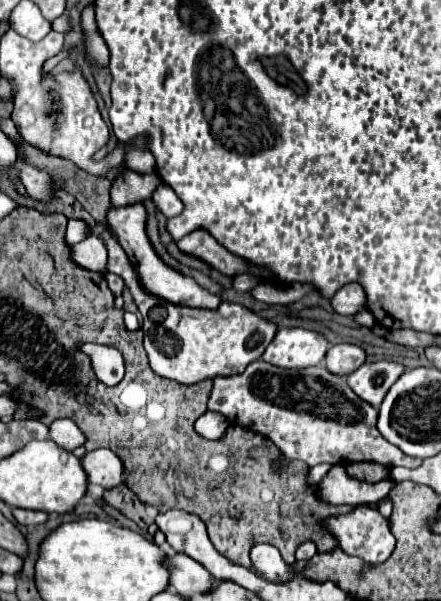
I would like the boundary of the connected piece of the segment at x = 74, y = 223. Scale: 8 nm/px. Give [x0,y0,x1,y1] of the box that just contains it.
[66,218,92,244]

